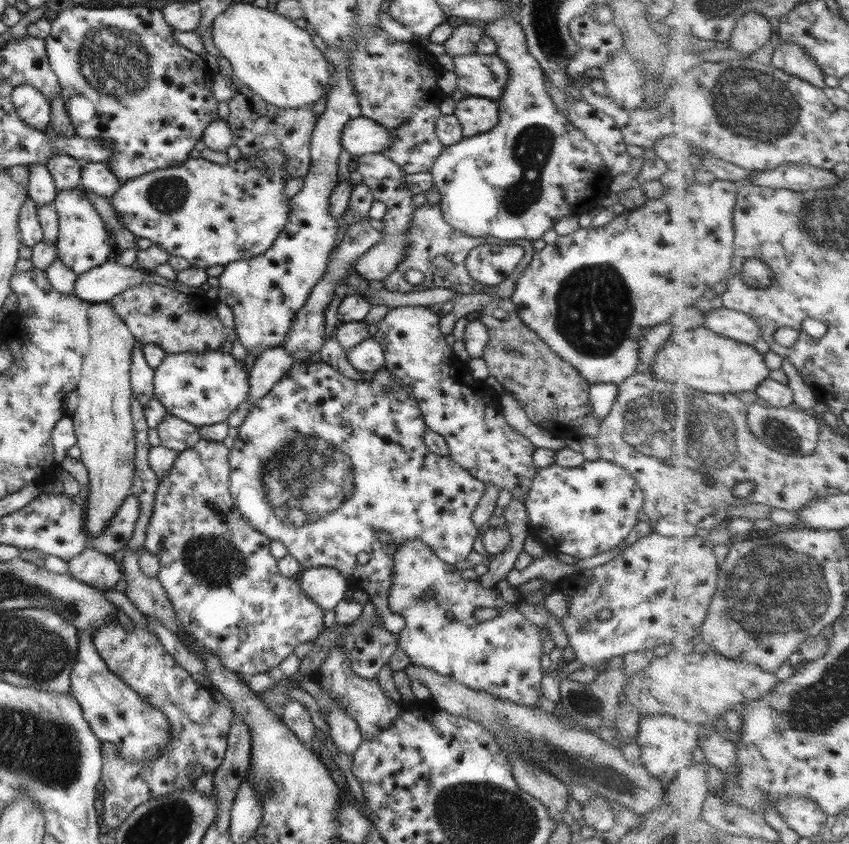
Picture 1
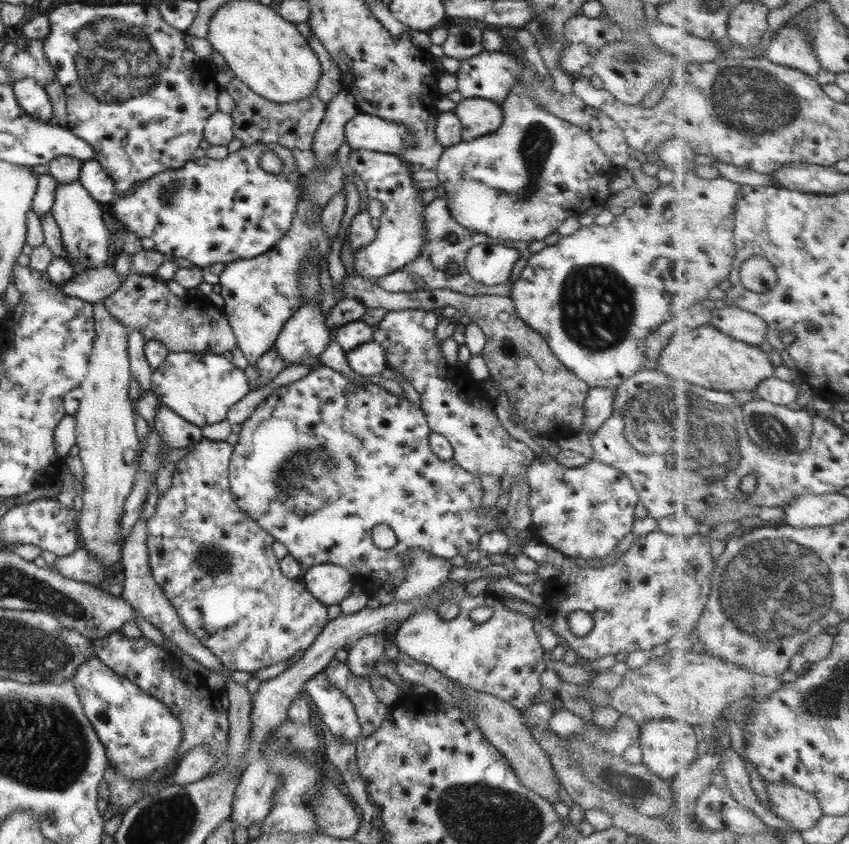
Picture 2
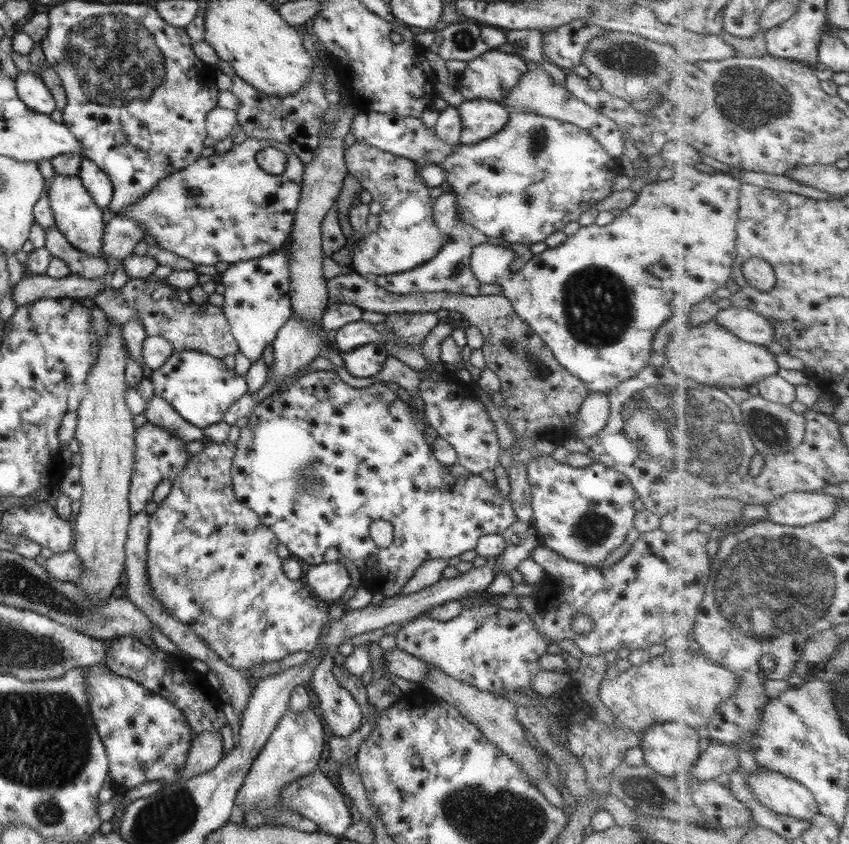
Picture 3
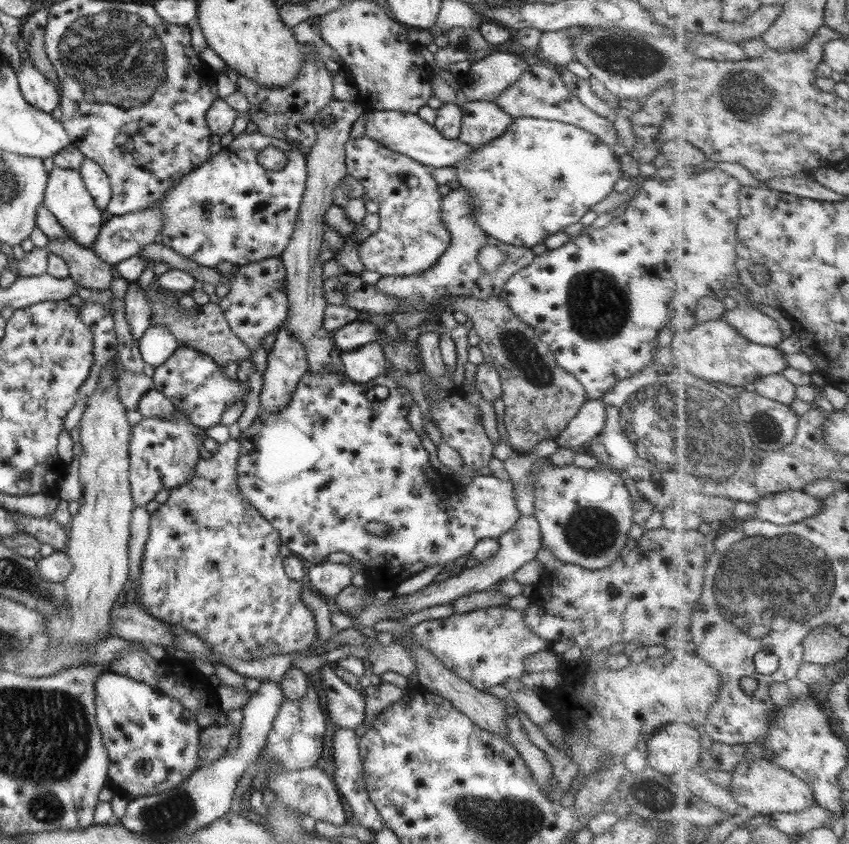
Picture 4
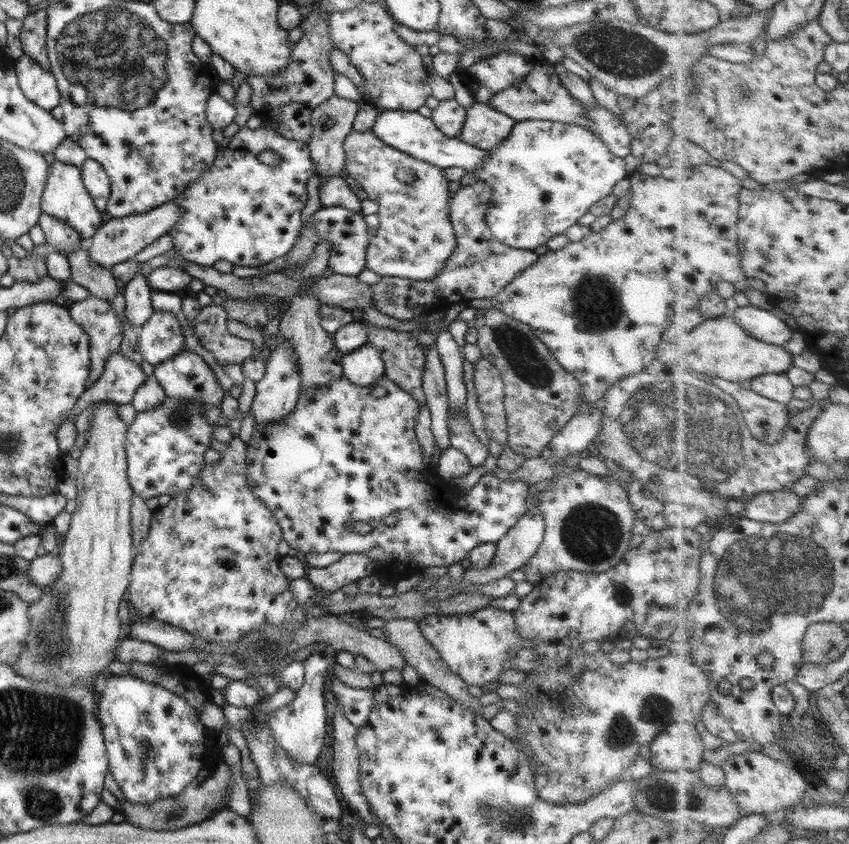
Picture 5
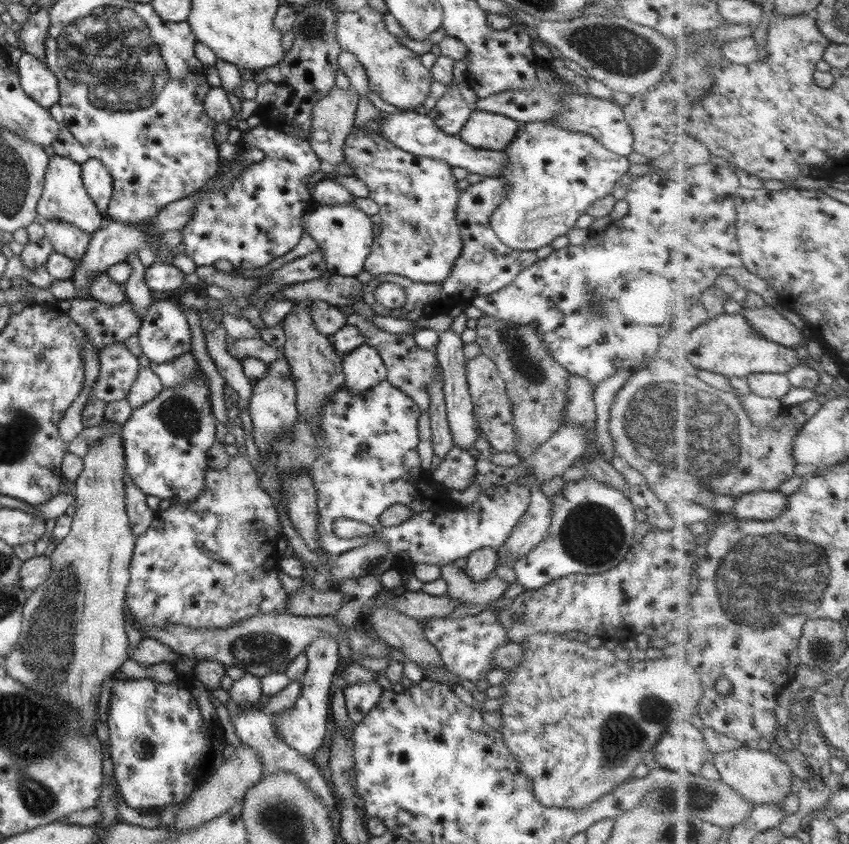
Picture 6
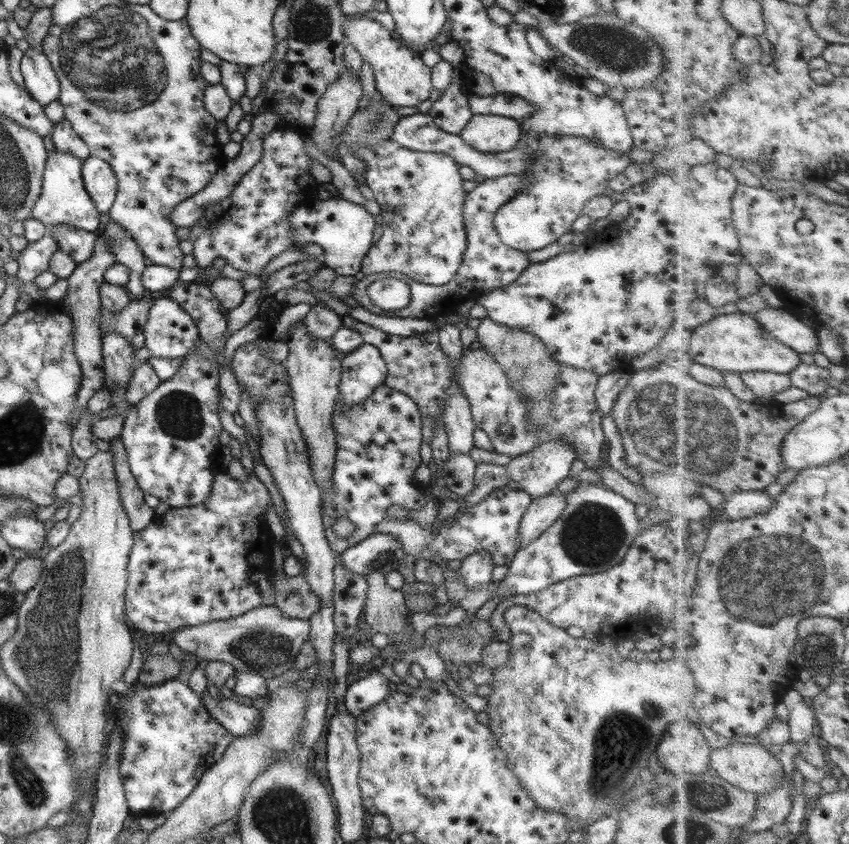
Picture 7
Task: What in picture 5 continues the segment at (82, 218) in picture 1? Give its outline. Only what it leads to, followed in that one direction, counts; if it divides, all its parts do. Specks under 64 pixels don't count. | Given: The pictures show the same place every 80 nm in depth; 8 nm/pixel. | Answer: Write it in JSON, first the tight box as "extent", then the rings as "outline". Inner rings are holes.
{"extent":[40,160,102,239],"outline":[[[56,160],[48,166],[46,183],[40,198],[40,211],[69,225],[81,239],[91,238],[102,225],[101,213],[95,208],[80,175],[80,169]]]}

